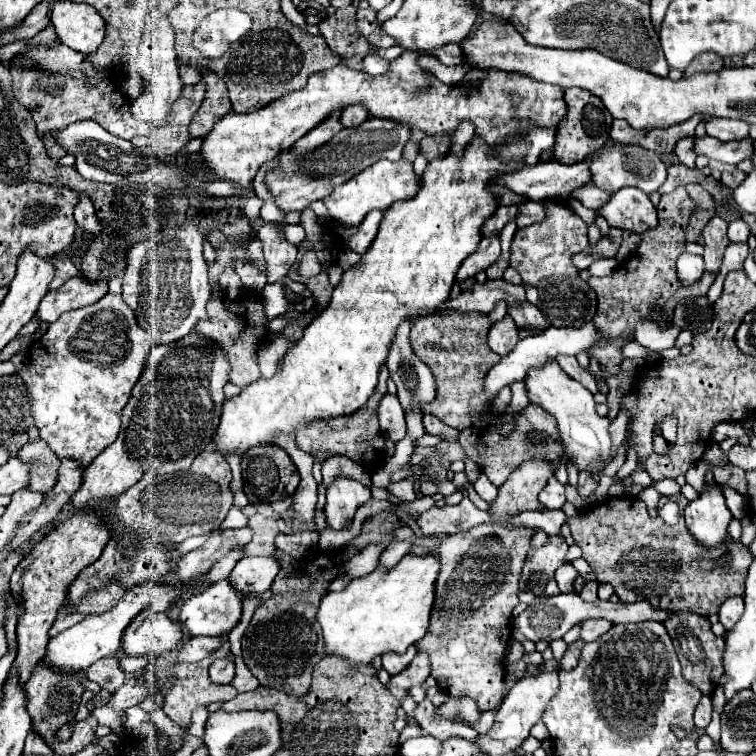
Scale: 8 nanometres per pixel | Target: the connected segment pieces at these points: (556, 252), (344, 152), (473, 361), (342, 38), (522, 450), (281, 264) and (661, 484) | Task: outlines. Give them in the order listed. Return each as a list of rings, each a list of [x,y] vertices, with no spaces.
[[[544,201],[544,209],[546,209],[546,217],[540,223],[518,229],[512,241],[510,265],[522,275],[524,283],[532,287],[538,287],[538,281],[544,279],[546,275],[572,276],[578,274],[578,269],[572,265],[572,255],[588,247],[586,223],[570,207],[562,203],[554,203],[554,201]]]
[[[376,117],[364,121],[362,125],[354,129],[342,129],[330,145],[322,145],[318,153],[310,153],[310,157],[294,157],[292,153],[284,151],[276,159],[280,161],[276,169],[272,169],[266,175],[266,185],[270,193],[276,199],[276,205],[284,211],[302,211],[312,201],[322,199],[334,189],[334,185],[340,185],[342,181],[348,181],[362,169],[370,167],[378,159],[390,159],[398,161],[402,157],[402,149],[410,137],[410,131],[404,125],[394,125],[390,121],[380,121]]]
[[[442,311],[414,321],[410,331],[410,345],[414,353],[426,365],[430,365],[436,377],[436,399],[422,411],[438,417],[442,423],[458,431],[472,427],[470,413],[466,413],[466,409],[482,401],[482,377],[492,365],[500,361],[500,355],[494,353],[486,343],[488,329],[490,321],[484,313]]]
[[[356,7],[336,9],[336,13],[328,15],[318,27],[328,47],[346,63],[346,67],[360,71],[364,57],[370,53],[370,43],[364,37],[358,37]]]
[[[528,403],[528,407],[514,415],[514,429],[510,435],[504,437],[496,427],[484,431],[482,437],[476,441],[476,451],[478,467],[496,487],[502,485],[510,471],[518,467],[526,457],[544,457],[548,461],[562,457],[562,445],[558,445],[558,429],[554,425],[554,417],[550,417],[542,407],[534,403]]]
[[[266,221],[258,231],[258,235],[262,235],[264,257],[268,263],[268,283],[286,277],[290,265],[298,259],[298,245],[286,241],[284,227],[284,222]]]
[[[666,478],[661,481],[657,481],[654,484],[654,488],[661,494],[661,495],[667,495],[672,496],[677,493],[680,493],[681,486],[677,484],[675,479],[672,478]]]

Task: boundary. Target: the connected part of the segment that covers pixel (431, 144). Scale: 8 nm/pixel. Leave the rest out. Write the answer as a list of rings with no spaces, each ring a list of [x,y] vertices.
[[[424,137],[420,141],[420,155],[426,157],[428,163],[446,157],[448,149],[450,149],[450,141],[442,141],[442,137],[438,141],[434,141],[434,137]]]

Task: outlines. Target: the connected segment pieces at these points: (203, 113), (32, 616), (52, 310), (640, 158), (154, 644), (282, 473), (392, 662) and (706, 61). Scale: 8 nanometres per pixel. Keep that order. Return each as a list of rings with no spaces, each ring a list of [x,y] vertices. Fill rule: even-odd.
[[[208,75],[202,79],[206,85],[206,95],[202,101],[202,107],[194,115],[190,123],[190,135],[192,137],[206,137],[216,121],[220,121],[226,113],[230,113],[232,103],[228,99],[228,89],[224,81],[210,81]]]
[[[76,513],[60,527],[56,527],[50,535],[46,535],[14,569],[10,587],[12,587],[12,595],[20,601],[18,607],[22,609],[22,613],[18,615],[18,623],[16,623],[18,655],[8,675],[10,677],[16,675],[20,685],[24,685],[30,679],[34,667],[38,665],[38,661],[42,659],[42,653],[46,651],[48,631],[54,625],[58,611],[66,601],[70,581],[74,581],[84,567],[88,567],[100,557],[108,539],[110,539],[110,531],[102,523],[100,515]]]
[[[80,275],[72,277],[62,287],[46,293],[46,297],[42,299],[42,303],[36,311],[36,317],[40,321],[54,323],[62,313],[92,305],[94,301],[98,301],[106,293],[108,293],[108,285],[98,287],[98,285],[90,285],[88,281],[82,281]]]
[[[616,145],[606,153],[606,157],[598,157],[594,165],[590,165],[592,171],[592,183],[602,187],[608,193],[616,193],[622,187],[638,187],[646,195],[660,189],[660,185],[666,181],[666,165],[660,161],[658,153],[648,151],[640,145]]]
[[[142,609],[126,627],[120,647],[126,655],[160,655],[176,649],[182,629],[166,615],[154,609]]]
[[[262,445],[248,449],[242,455],[242,479],[244,479],[244,493],[250,499],[250,503],[272,503],[290,497],[300,481],[300,475],[296,467],[292,465],[292,459],[282,451],[278,445]]]
[[[412,645],[406,653],[402,653],[402,655],[396,655],[396,653],[384,653],[382,655],[382,667],[390,673],[390,675],[396,675],[396,673],[402,673],[410,663],[412,663],[412,659],[416,657],[416,647]]]
[[[702,53],[702,57],[696,57],[688,69],[684,71],[684,77],[692,77],[694,73],[716,73],[720,71],[724,65],[722,65],[722,57],[718,57],[716,53]]]

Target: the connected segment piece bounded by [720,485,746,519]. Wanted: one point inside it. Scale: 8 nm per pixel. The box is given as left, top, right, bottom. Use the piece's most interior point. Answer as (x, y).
(735, 501)

